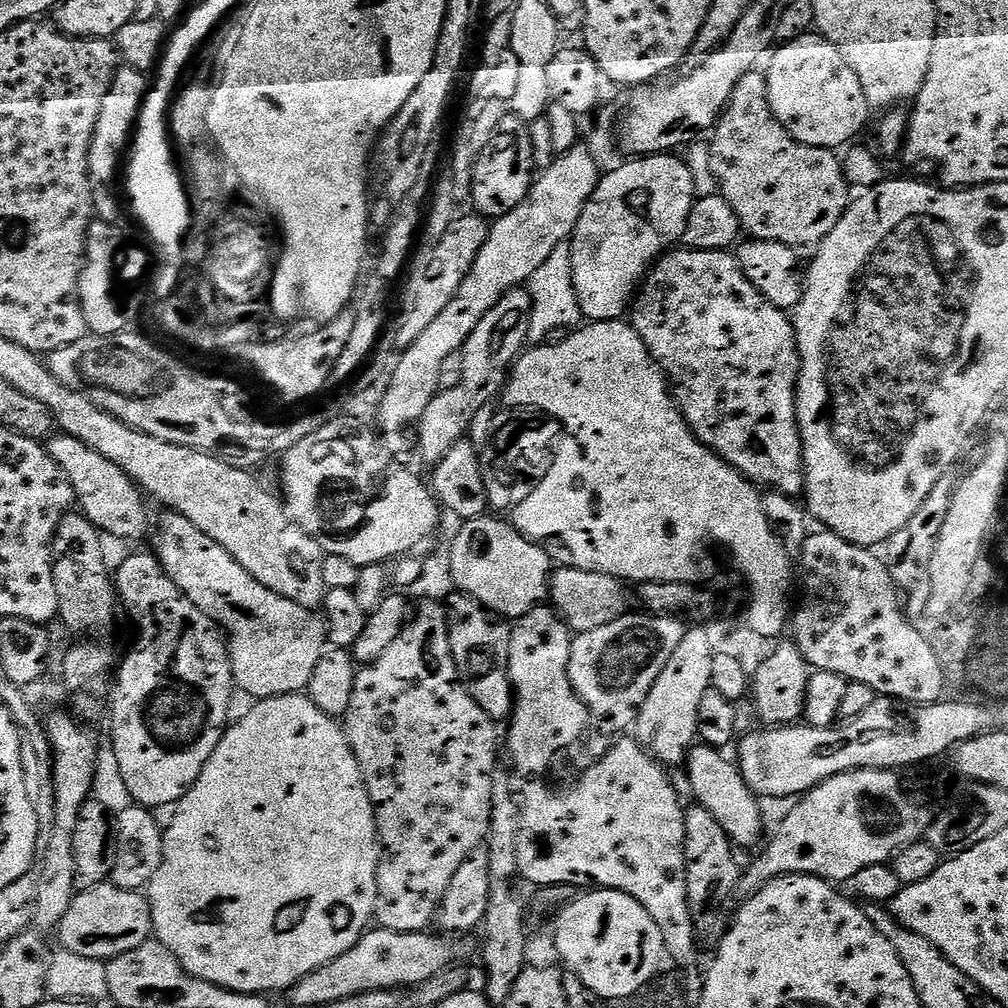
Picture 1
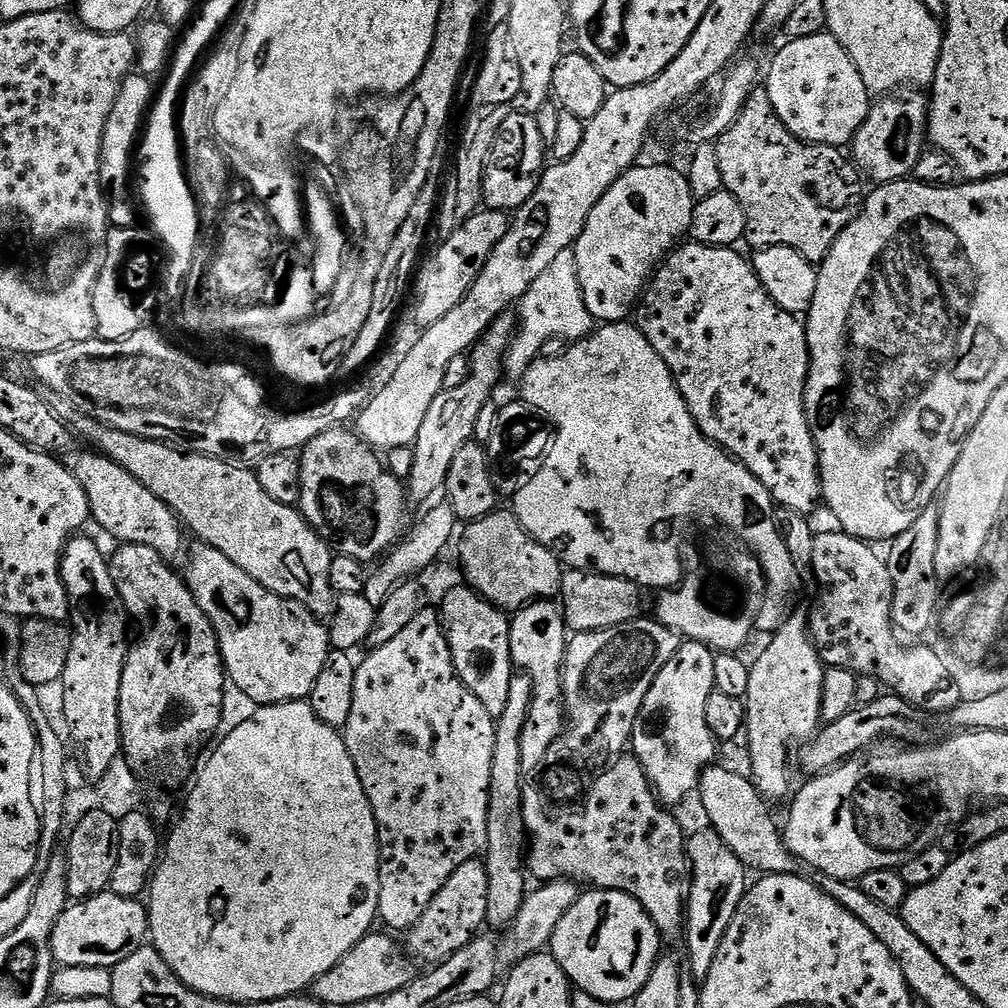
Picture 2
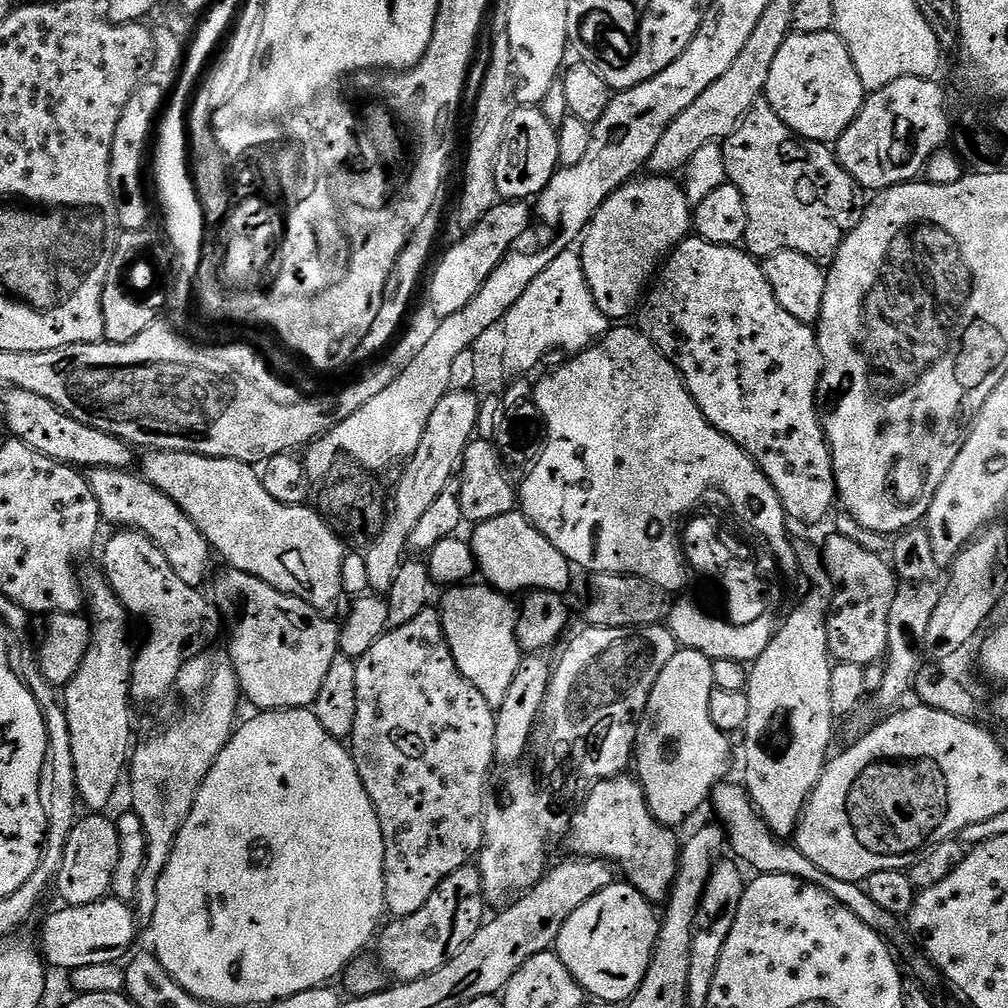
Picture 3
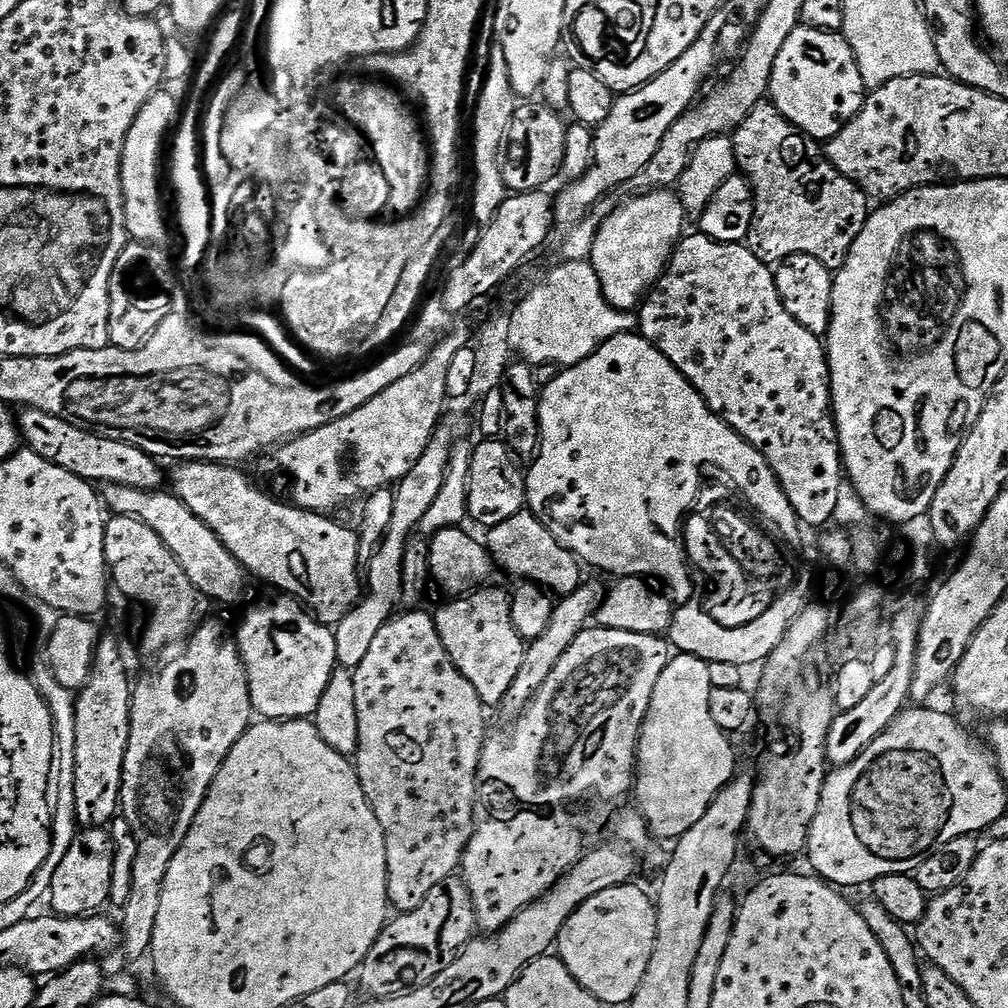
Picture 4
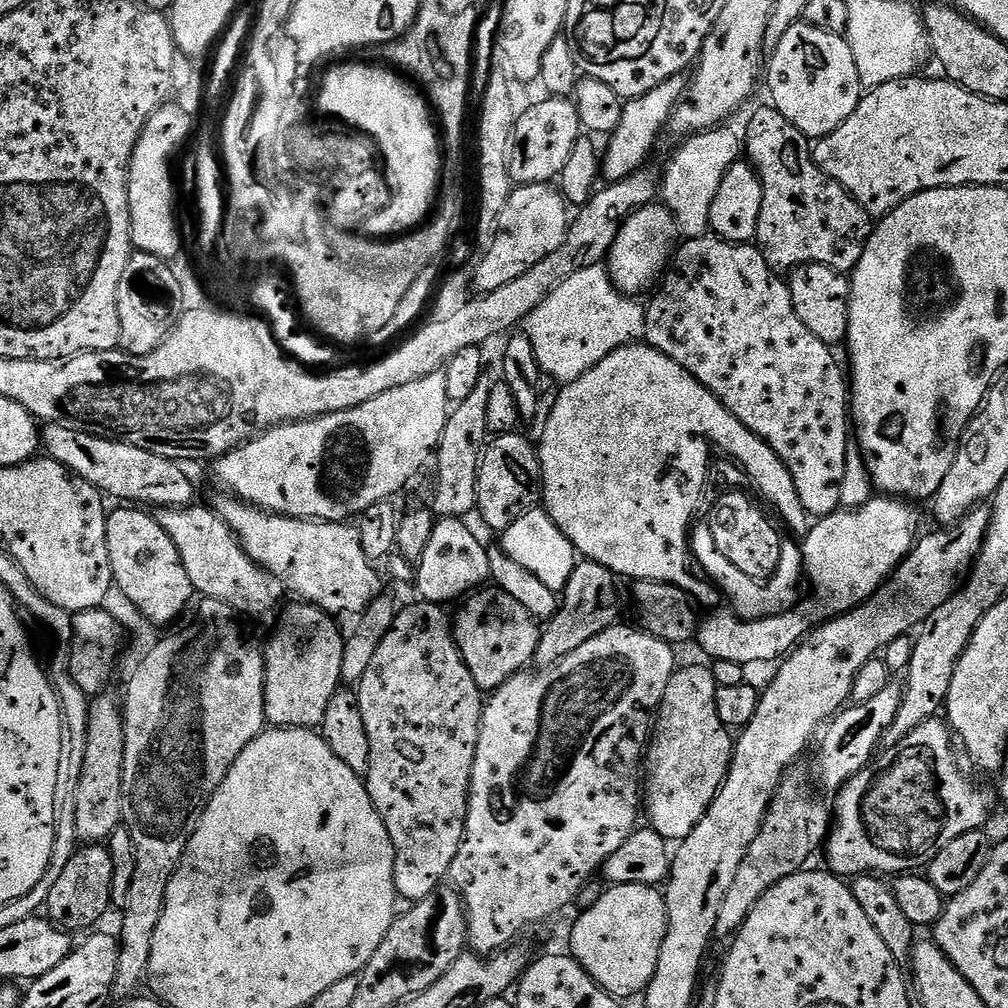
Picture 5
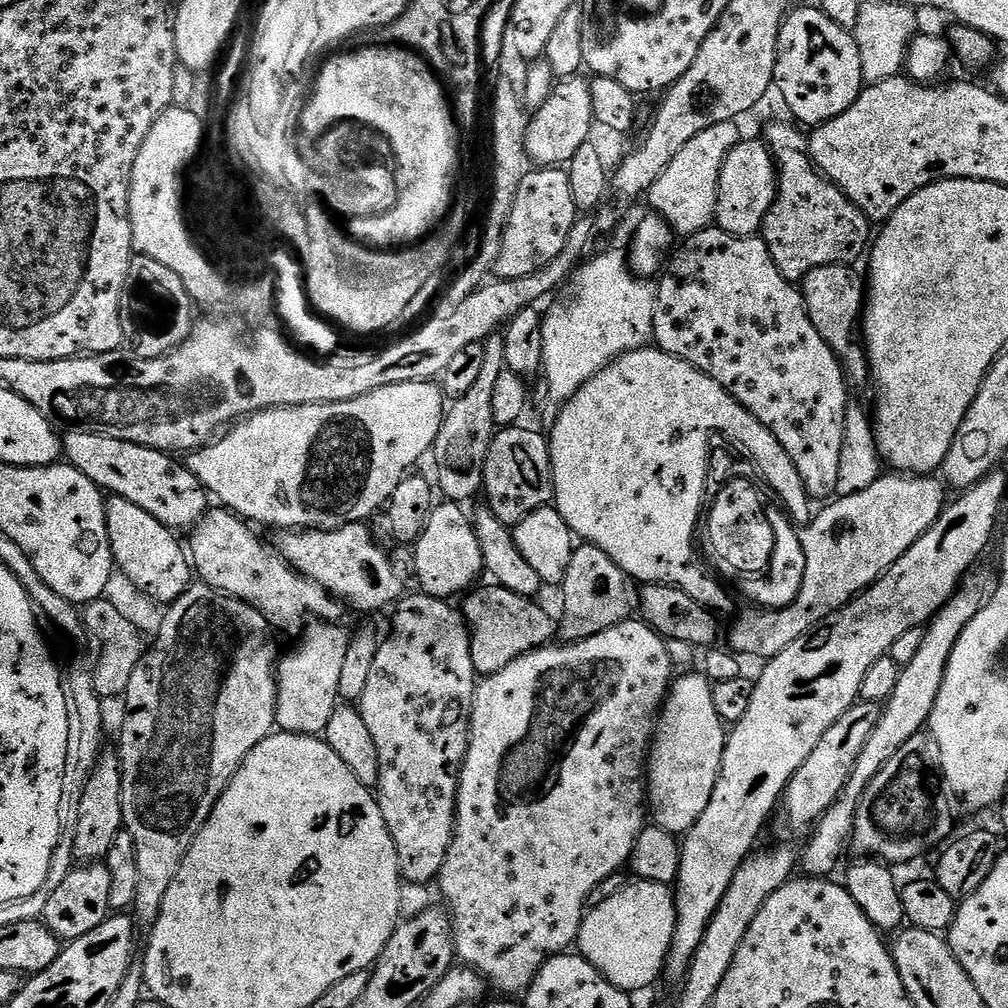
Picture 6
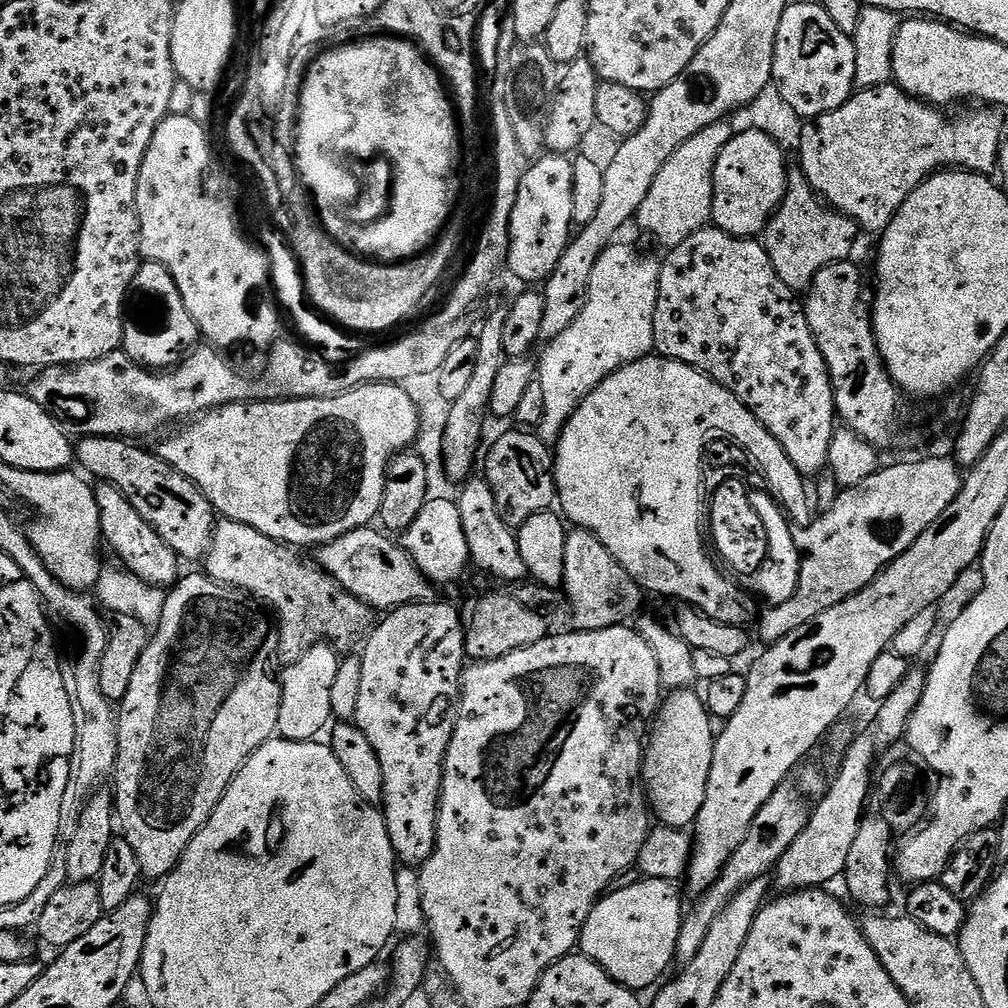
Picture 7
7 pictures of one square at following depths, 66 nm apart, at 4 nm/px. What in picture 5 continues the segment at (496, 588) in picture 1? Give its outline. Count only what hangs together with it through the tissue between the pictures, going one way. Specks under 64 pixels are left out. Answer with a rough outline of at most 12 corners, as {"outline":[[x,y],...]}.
{"outline":[[540,506],[498,544],[518,566],[563,593],[576,547]]}

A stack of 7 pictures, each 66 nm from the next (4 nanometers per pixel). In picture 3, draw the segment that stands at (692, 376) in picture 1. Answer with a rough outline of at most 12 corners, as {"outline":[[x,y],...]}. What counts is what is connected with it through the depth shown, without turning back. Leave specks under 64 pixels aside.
{"outline":[[685,238],[639,331],[789,521],[837,503],[815,331]]}

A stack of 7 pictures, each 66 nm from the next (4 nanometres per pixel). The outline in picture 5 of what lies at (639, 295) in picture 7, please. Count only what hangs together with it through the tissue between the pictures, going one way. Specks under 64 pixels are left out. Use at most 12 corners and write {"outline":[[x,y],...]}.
{"outline":[[603,263],[569,274],[522,324],[569,384],[643,337],[645,305]]}

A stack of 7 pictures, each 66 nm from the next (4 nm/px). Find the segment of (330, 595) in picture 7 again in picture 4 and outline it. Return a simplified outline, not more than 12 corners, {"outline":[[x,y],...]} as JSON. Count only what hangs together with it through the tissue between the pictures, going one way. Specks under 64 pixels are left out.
{"outline":[[105,484],[112,516],[146,522],[201,597],[243,598],[244,567],[171,491]]}

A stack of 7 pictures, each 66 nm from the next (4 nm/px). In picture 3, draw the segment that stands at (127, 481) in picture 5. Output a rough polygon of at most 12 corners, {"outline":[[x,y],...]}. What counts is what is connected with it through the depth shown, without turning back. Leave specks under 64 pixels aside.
{"outline":[[7,389],[4,424],[59,464],[127,469],[124,441]]}

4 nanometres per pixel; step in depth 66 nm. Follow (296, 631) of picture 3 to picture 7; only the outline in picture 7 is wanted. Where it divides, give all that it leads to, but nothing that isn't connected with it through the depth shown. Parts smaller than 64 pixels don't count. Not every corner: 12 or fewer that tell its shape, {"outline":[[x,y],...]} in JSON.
{"outline":[[315,644],[280,676],[279,739],[333,719],[337,649]]}

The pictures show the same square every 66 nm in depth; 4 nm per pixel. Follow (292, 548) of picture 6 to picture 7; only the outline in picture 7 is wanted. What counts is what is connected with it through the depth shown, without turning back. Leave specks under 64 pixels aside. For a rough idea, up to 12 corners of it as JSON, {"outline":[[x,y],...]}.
{"outline":[[375,527],[319,545],[315,563],[373,610],[433,599],[404,546]]}

